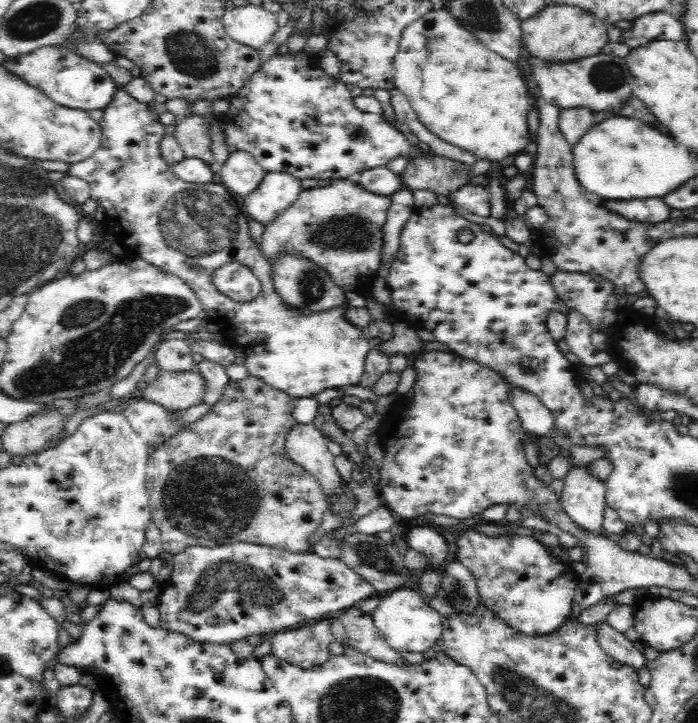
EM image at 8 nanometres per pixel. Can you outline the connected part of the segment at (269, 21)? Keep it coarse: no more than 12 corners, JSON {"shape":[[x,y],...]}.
{"shape":[[250,3],[225,12],[232,40],[254,50],[270,43],[276,14]]}

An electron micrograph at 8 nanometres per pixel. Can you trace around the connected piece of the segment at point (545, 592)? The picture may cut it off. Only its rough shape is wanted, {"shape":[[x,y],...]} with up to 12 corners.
{"shape":[[464,530],[482,605],[526,636],[571,617],[578,574],[531,536]]}

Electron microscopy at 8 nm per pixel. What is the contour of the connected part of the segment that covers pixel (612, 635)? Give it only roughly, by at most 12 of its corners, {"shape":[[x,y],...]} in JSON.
{"shape":[[605,621],[597,623],[602,651],[637,672],[648,660]]}

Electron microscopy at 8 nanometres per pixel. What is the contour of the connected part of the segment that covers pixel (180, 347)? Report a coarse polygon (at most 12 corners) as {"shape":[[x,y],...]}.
{"shape":[[184,339],[160,341],[158,368],[186,372],[196,368]]}

